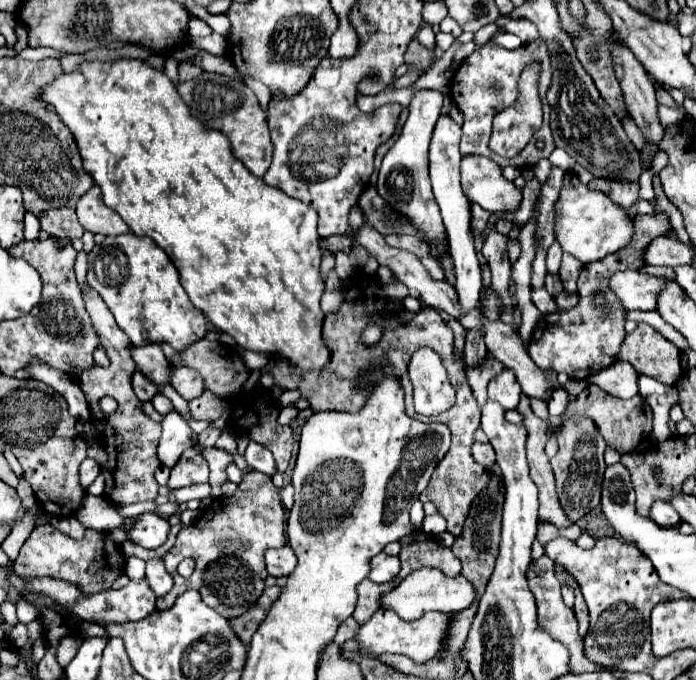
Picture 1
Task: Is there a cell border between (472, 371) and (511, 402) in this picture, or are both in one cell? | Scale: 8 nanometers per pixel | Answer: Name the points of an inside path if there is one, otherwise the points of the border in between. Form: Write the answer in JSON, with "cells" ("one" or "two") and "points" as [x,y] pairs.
{"cells":"two","points":[[488,399],[488,384],[505,367]]}

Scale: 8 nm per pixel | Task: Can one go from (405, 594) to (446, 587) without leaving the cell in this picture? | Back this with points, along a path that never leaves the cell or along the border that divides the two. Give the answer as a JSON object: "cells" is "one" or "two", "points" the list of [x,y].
{"cells":"one","points":[[425,588]]}

